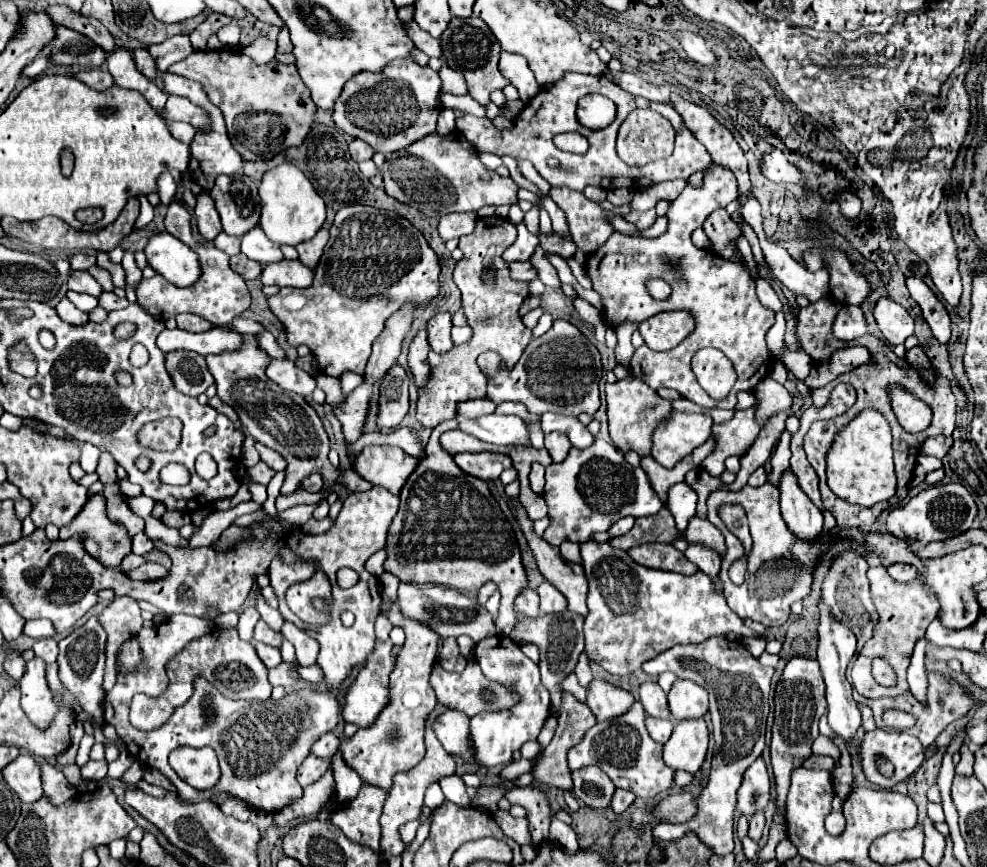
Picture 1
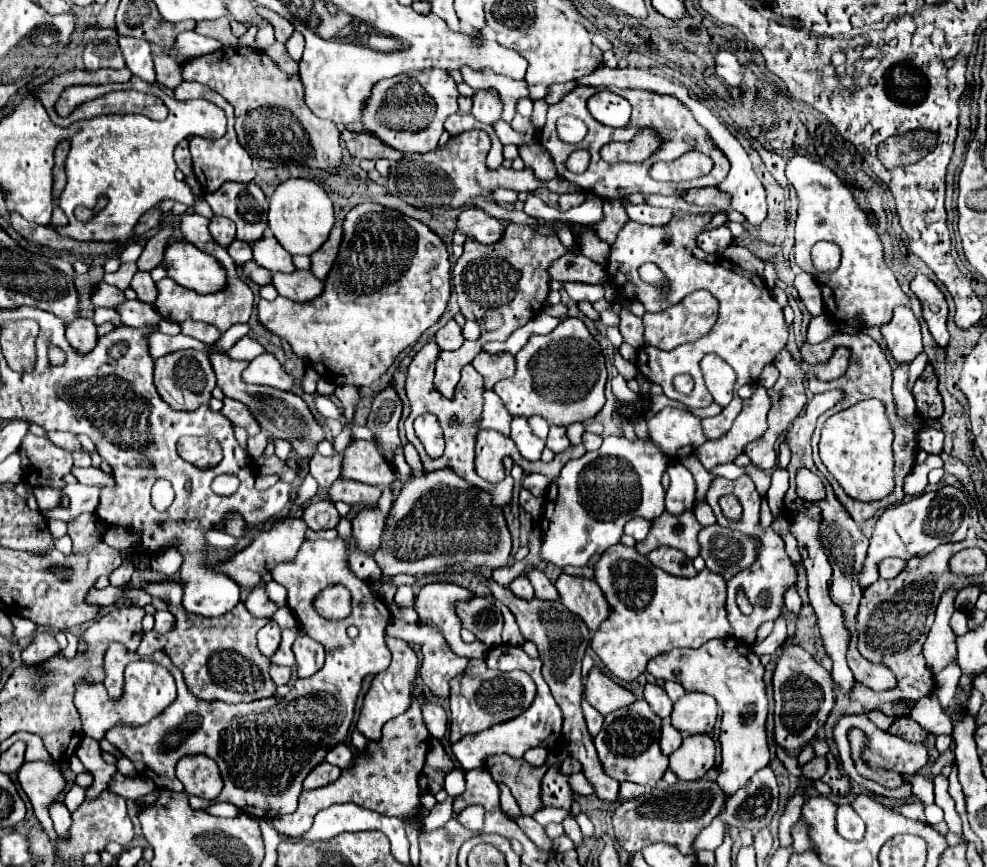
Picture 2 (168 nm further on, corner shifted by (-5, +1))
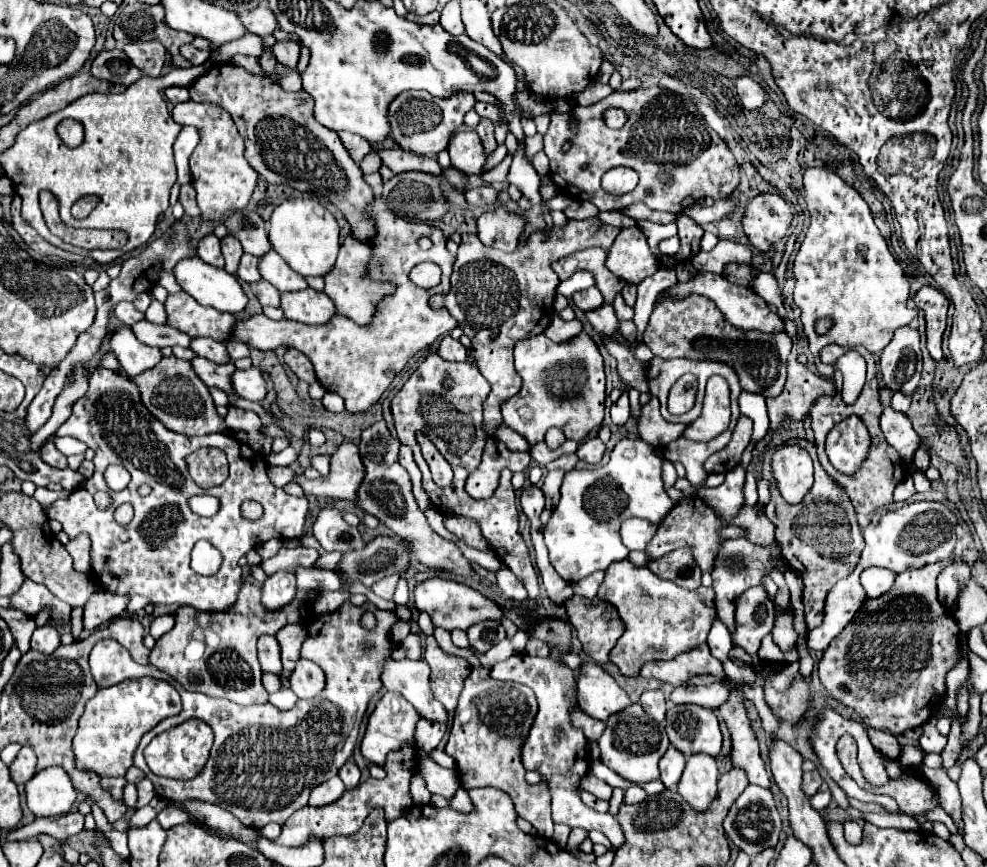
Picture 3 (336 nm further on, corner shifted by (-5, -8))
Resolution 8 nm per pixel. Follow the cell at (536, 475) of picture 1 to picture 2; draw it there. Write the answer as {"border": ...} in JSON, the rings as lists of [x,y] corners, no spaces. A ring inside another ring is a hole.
{"border":[[[527,474],[523,480],[523,488],[527,488],[533,496],[543,496],[549,488],[549,478],[543,474]]]}

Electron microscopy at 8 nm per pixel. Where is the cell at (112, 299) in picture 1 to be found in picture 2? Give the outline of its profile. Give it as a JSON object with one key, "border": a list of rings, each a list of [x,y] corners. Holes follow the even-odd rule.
{"border":[[[125,300],[117,304],[115,310],[119,312],[121,322],[127,326],[145,326],[145,324],[157,326],[157,322],[161,320],[153,304],[143,304],[139,300]]]}

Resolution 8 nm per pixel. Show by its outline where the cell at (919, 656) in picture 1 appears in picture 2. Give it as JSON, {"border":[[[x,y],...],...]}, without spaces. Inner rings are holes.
{"border":[[[931,692],[925,696],[925,700],[919,700],[913,710],[909,712],[909,716],[919,722],[927,732],[939,736],[939,734],[953,734],[953,724],[951,720],[943,714],[941,704],[937,700],[937,696]]]}

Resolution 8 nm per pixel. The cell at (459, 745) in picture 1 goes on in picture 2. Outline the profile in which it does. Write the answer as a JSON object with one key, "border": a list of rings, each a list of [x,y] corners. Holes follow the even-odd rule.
{"border":[[[421,700],[423,702],[423,720],[425,720],[425,726],[429,728],[431,736],[441,740],[445,734],[447,734],[447,714],[445,710],[433,702],[433,700]]]}

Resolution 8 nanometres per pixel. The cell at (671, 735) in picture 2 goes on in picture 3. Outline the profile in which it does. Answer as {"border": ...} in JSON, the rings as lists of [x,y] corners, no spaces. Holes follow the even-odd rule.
{"border":[[[669,747],[669,751],[659,761],[659,771],[661,771],[659,779],[665,785],[665,789],[673,789],[679,783],[683,769],[685,769],[685,757],[677,753],[675,747]]]}

